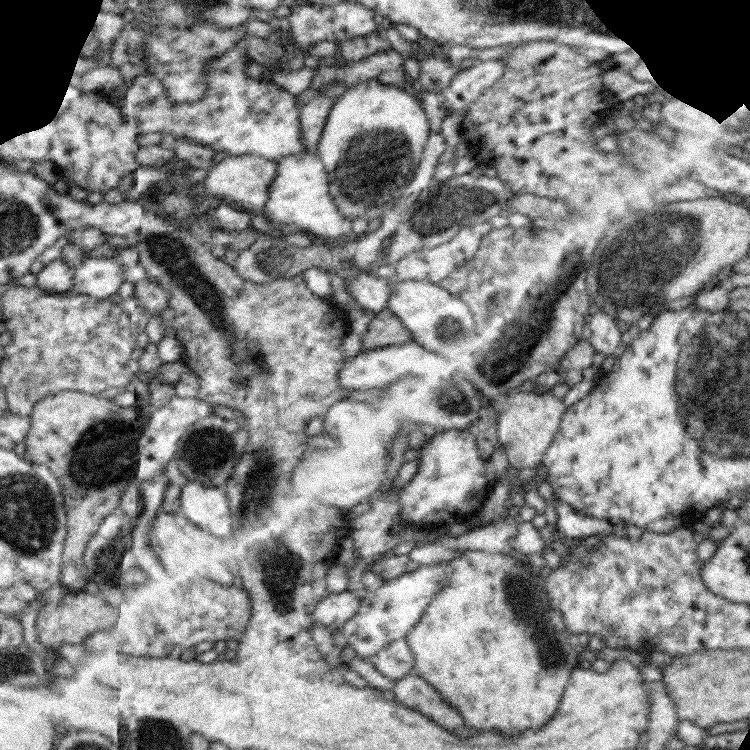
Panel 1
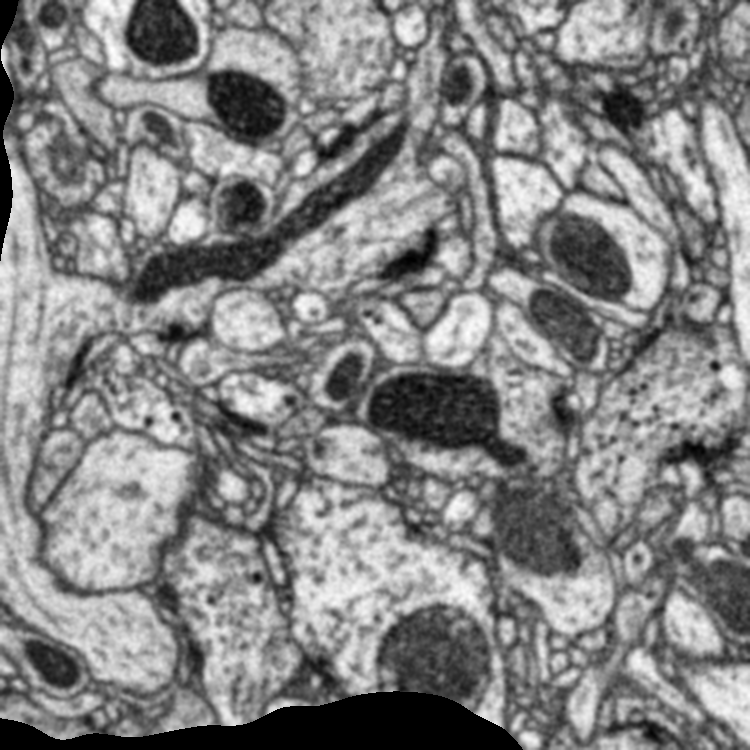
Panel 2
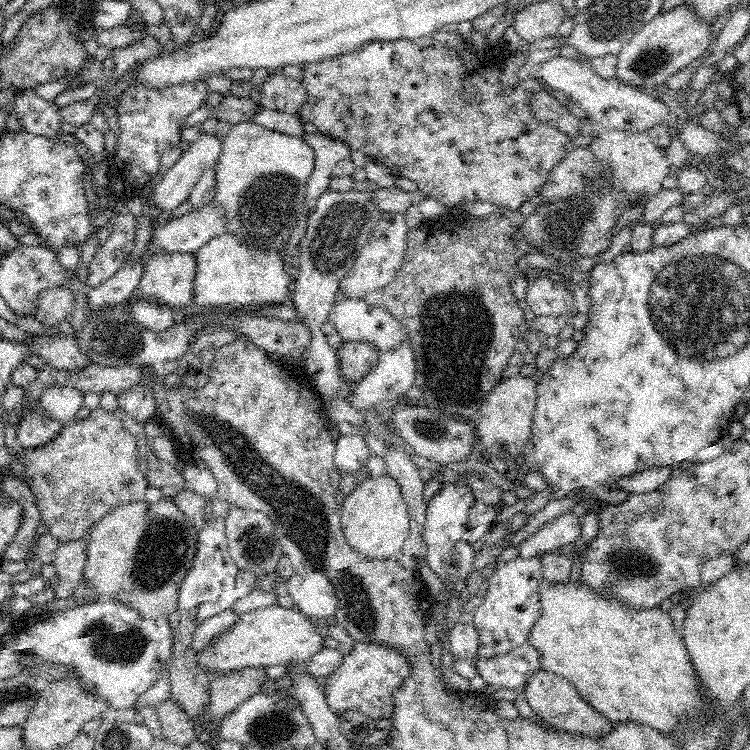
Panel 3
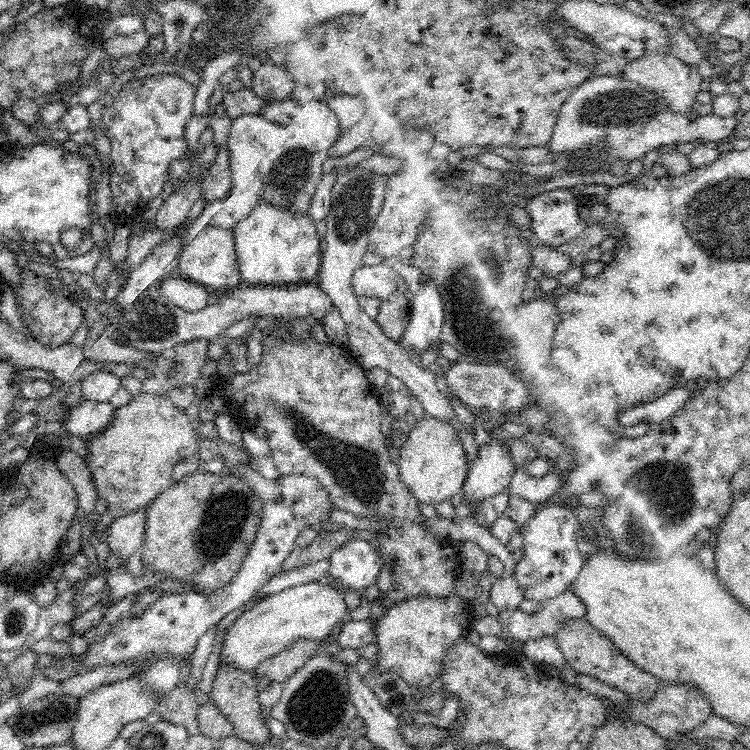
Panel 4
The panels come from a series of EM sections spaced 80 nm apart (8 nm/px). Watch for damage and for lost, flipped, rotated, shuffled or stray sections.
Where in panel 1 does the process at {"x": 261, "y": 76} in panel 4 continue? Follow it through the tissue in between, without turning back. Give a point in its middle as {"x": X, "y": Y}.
{"x": 436, "y": 74}

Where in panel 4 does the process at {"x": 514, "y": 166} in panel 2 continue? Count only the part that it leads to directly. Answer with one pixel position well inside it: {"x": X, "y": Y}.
{"x": 269, "y": 245}

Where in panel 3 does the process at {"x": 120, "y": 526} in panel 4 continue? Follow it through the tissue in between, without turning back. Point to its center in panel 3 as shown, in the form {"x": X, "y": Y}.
{"x": 69, "y": 563}

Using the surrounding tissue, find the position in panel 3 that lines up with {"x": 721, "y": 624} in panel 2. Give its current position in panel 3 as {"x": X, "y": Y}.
{"x": 634, "y": 24}

